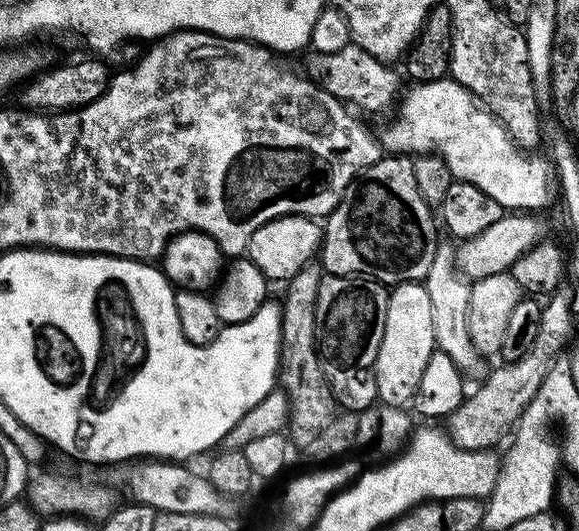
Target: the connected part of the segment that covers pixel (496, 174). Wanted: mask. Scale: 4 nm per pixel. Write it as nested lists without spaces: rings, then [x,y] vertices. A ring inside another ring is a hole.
[[[449,76],[438,78],[435,82],[414,82],[411,87],[410,91],[407,92],[406,90],[405,93],[401,95],[400,101],[397,103],[396,111],[398,110],[398,119],[396,119],[383,134],[380,134],[380,141],[387,151],[393,152],[398,156],[417,156],[437,152],[448,164],[448,168],[452,171],[457,181],[476,184],[476,188],[480,188],[480,192],[488,192],[488,196],[492,196],[492,200],[496,200],[496,204],[500,204],[510,212],[538,212],[541,206],[549,204],[550,174],[552,178],[551,163],[547,161],[545,157],[542,159],[540,155],[534,154],[538,152],[527,152],[525,149],[520,148],[518,143],[514,141],[514,137],[498,123],[498,119],[494,117],[493,113],[491,113],[487,107],[483,106],[482,103],[474,97],[472,92],[468,92],[468,88],[464,88],[456,79]]]

